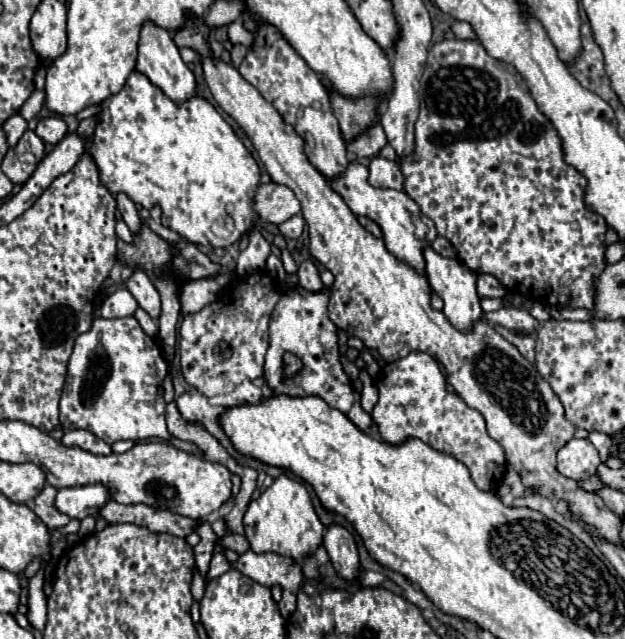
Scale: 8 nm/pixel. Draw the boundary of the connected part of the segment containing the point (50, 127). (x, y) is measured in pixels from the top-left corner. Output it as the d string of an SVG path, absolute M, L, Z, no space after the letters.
M48 116L38 122L36 130L38 138L46 144L58 144L66 136L66 122L60 116Z

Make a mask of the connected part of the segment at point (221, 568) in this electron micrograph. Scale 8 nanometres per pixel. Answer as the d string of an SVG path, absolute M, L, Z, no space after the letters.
M222 552L214 554L212 562L210 562L210 568L208 568L208 574L206 574L206 584L212 580L212 578L218 578L220 574L224 574L226 570L230 568L230 562L226 560L226 556Z

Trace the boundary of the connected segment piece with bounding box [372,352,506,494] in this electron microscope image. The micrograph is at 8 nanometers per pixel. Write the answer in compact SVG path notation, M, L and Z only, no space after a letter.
M410 352L406 358L390 362L382 368L376 378L376 388L380 398L372 410L372 420L386 442L404 442L408 436L420 438L434 450L454 456L466 464L480 490L494 494L500 488L506 472L504 450L488 436L482 414L468 408L456 392L448 392L446 378L436 358L426 352Z

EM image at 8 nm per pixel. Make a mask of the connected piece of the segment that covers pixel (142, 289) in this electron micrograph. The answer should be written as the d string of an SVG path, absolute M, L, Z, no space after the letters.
M134 270L124 286L136 298L138 306L142 310L146 310L154 320L158 320L158 316L160 316L160 296L158 296L158 290L154 288L150 276L144 270Z

